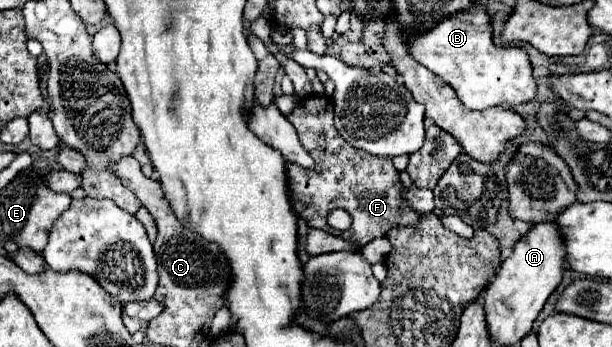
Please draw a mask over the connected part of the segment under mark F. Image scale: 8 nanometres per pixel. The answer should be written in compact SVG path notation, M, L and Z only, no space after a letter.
M326 96L300 98L294 112L288 116L300 136L302 146L316 160L314 170L300 168L298 164L288 164L290 196L298 216L302 216L312 228L336 234L326 218L332 210L342 208L352 216L352 226L344 232L338 230L338 236L358 242L358 246L366 246L370 240L386 236L394 226L416 226L422 216L402 196L404 186L400 182L400 172L394 168L392 160L370 156L368 152L344 142L338 136L332 118L332 102Z

